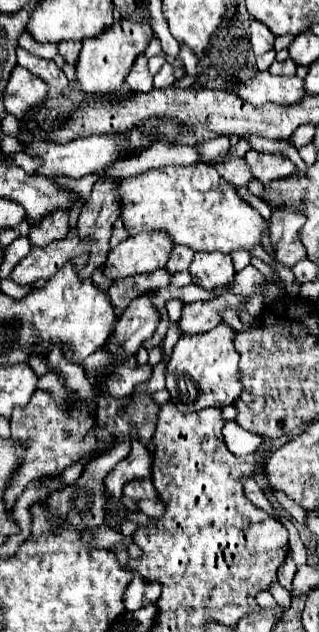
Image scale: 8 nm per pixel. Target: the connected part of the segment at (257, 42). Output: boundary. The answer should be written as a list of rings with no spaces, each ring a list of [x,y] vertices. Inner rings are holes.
[[[252,19],[252,25],[250,25],[250,43],[252,43],[252,51],[256,55],[262,55],[262,53],[274,49],[274,35],[270,35],[270,29],[266,29],[260,21]]]

